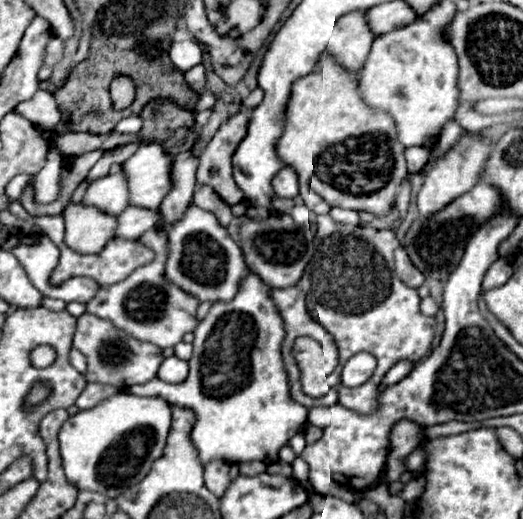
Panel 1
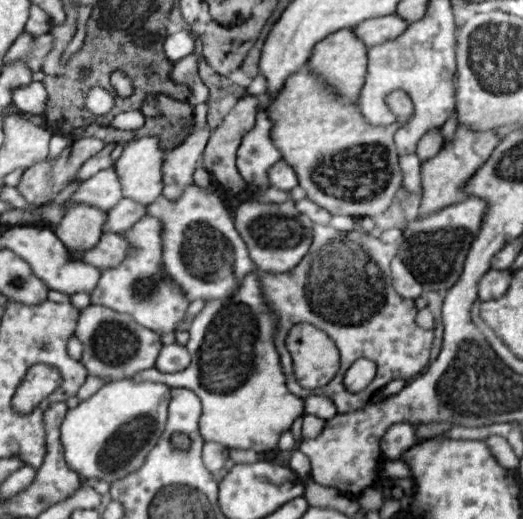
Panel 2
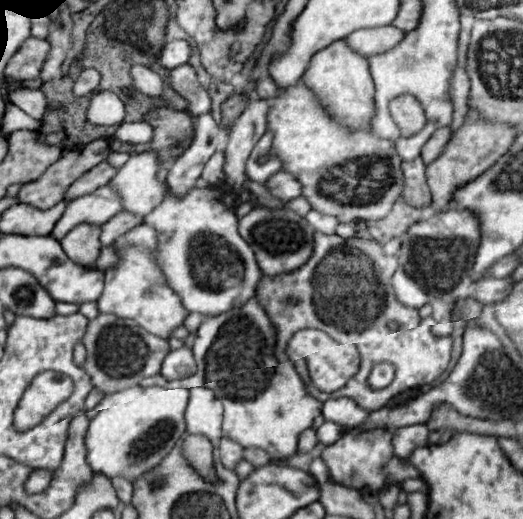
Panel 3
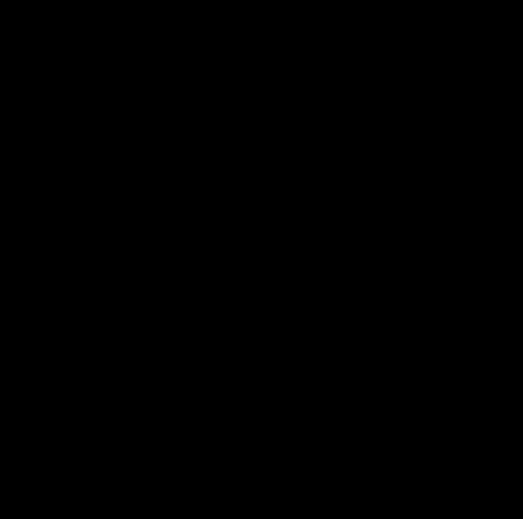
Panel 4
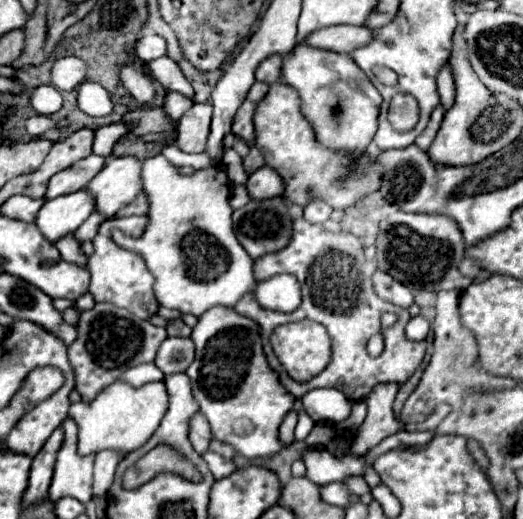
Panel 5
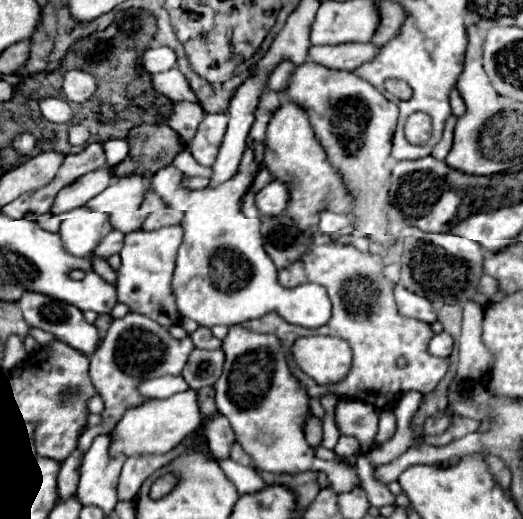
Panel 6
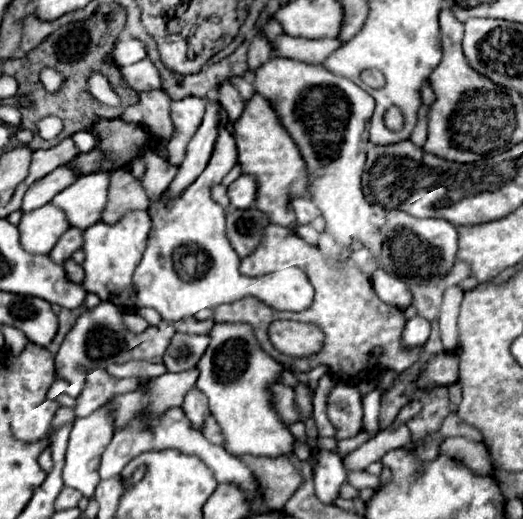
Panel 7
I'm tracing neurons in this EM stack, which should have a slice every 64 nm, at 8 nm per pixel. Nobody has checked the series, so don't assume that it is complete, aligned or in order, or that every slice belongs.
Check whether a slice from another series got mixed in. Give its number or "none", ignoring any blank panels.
none

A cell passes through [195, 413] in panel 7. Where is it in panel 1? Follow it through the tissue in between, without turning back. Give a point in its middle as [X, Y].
[216, 474]

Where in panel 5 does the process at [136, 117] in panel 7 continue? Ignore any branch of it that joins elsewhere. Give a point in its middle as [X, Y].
[176, 105]

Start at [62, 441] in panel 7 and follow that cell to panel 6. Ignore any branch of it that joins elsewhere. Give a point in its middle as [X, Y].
[136, 349]

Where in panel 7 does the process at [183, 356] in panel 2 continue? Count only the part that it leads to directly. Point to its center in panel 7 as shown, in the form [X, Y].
[185, 351]

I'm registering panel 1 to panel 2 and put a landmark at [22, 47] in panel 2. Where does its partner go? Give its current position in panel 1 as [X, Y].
[21, 56]

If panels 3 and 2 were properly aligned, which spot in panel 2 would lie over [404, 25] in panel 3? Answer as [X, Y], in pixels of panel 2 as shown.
[399, 18]

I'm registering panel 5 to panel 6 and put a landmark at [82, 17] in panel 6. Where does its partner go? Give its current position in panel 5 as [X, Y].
[66, 5]

